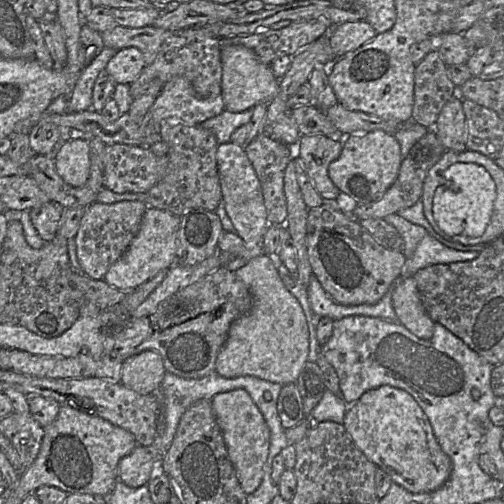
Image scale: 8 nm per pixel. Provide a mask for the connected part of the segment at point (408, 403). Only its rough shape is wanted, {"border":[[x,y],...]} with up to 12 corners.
{"border":[[382,385],[348,405],[355,446],[411,493],[451,459],[409,393]]}

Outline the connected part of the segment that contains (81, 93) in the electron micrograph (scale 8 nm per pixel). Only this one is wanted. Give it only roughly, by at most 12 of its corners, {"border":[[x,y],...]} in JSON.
{"border":[[104,47],[85,68],[67,97],[46,112],[62,114],[91,108],[95,80],[117,50]]}

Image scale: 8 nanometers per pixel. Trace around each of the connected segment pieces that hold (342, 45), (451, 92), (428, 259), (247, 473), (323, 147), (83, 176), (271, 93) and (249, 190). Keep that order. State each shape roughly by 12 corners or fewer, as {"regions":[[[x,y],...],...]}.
{"regions":[[[365,20],[332,25],[335,59],[377,35]],[[438,50],[414,70],[411,121],[433,129],[457,88]],[[432,236],[419,242],[397,280],[430,265],[470,261],[477,251],[448,248]],[[245,390],[210,400],[249,495],[263,478],[269,428]],[[301,136],[294,147],[306,174],[324,200],[341,193],[328,168],[342,140]],[[89,141],[60,142],[57,173],[73,187],[90,174]],[[243,45],[221,47],[225,109],[239,113],[279,92],[270,65]],[[244,146],[216,153],[222,202],[246,247],[269,226]]]}

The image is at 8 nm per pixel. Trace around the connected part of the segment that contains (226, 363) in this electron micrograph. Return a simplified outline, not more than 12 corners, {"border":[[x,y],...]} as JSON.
{"border":[[275,256],[235,271],[253,305],[215,363],[224,378],[296,382],[309,354]]}

